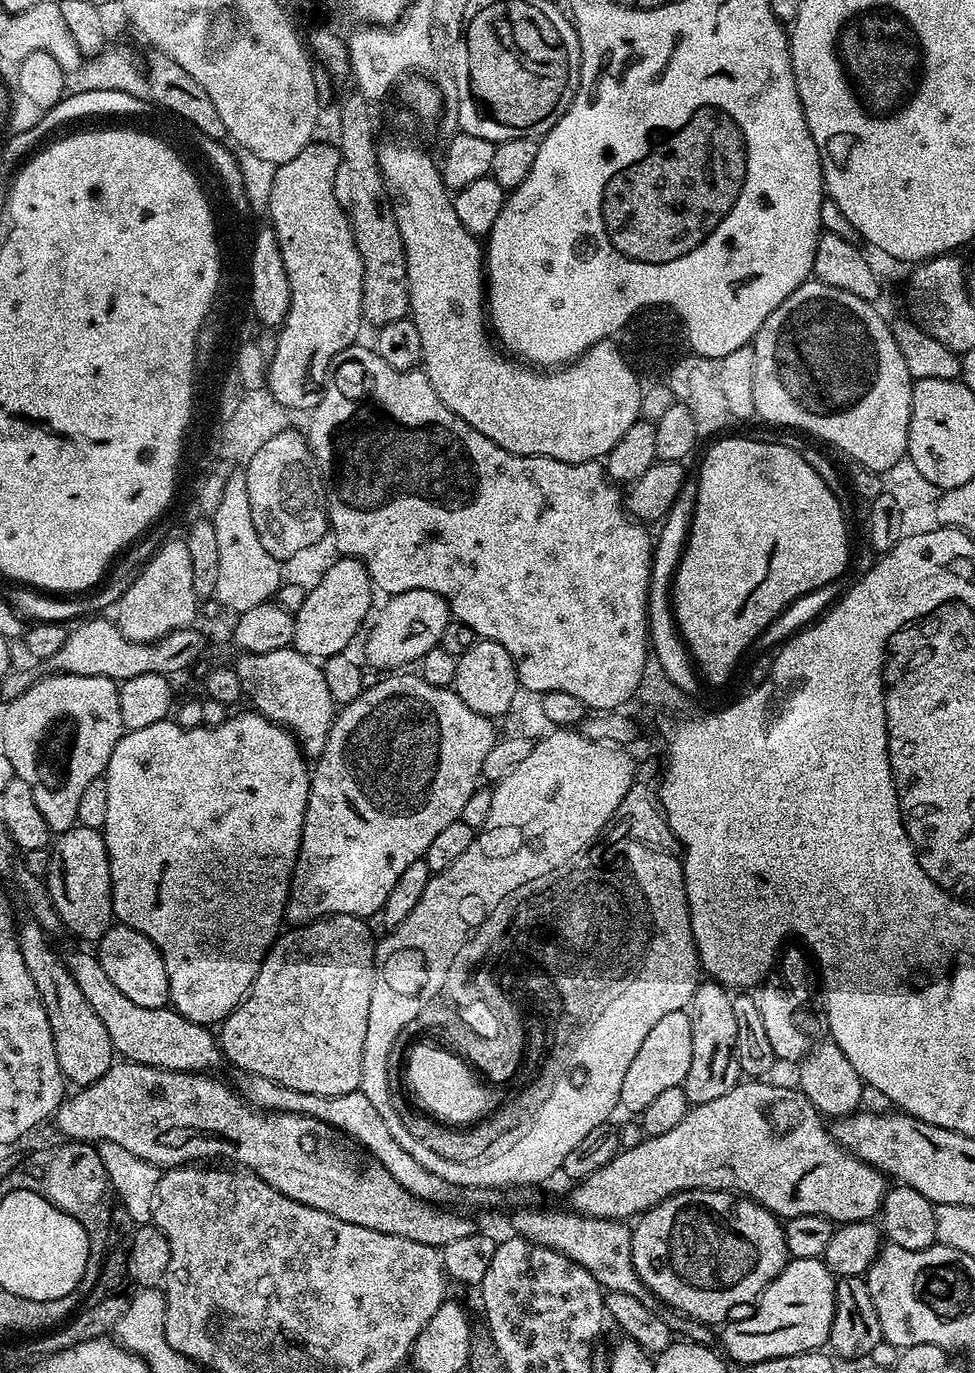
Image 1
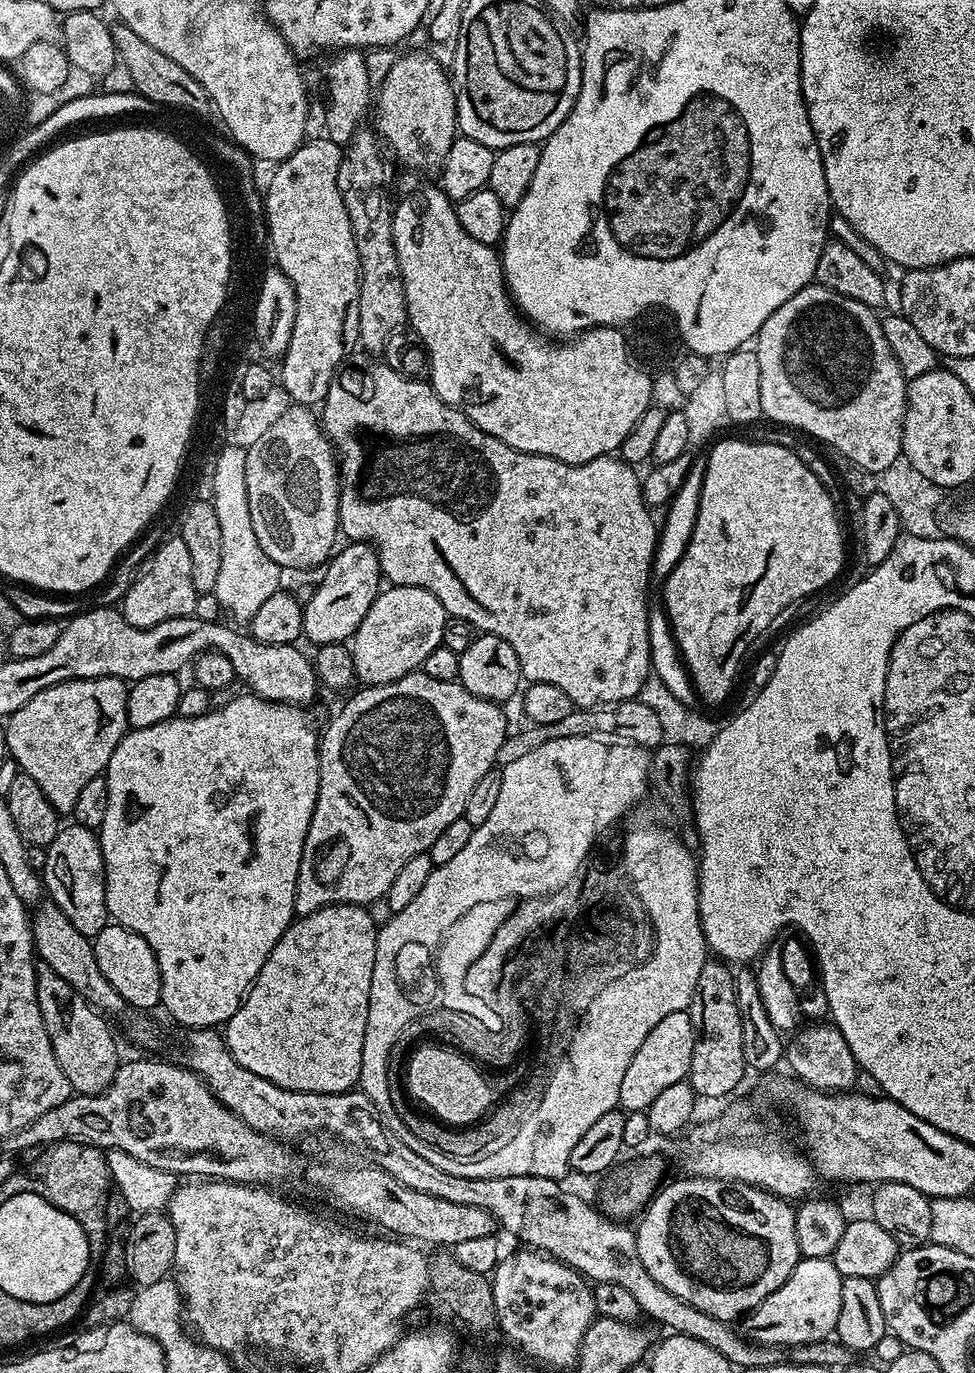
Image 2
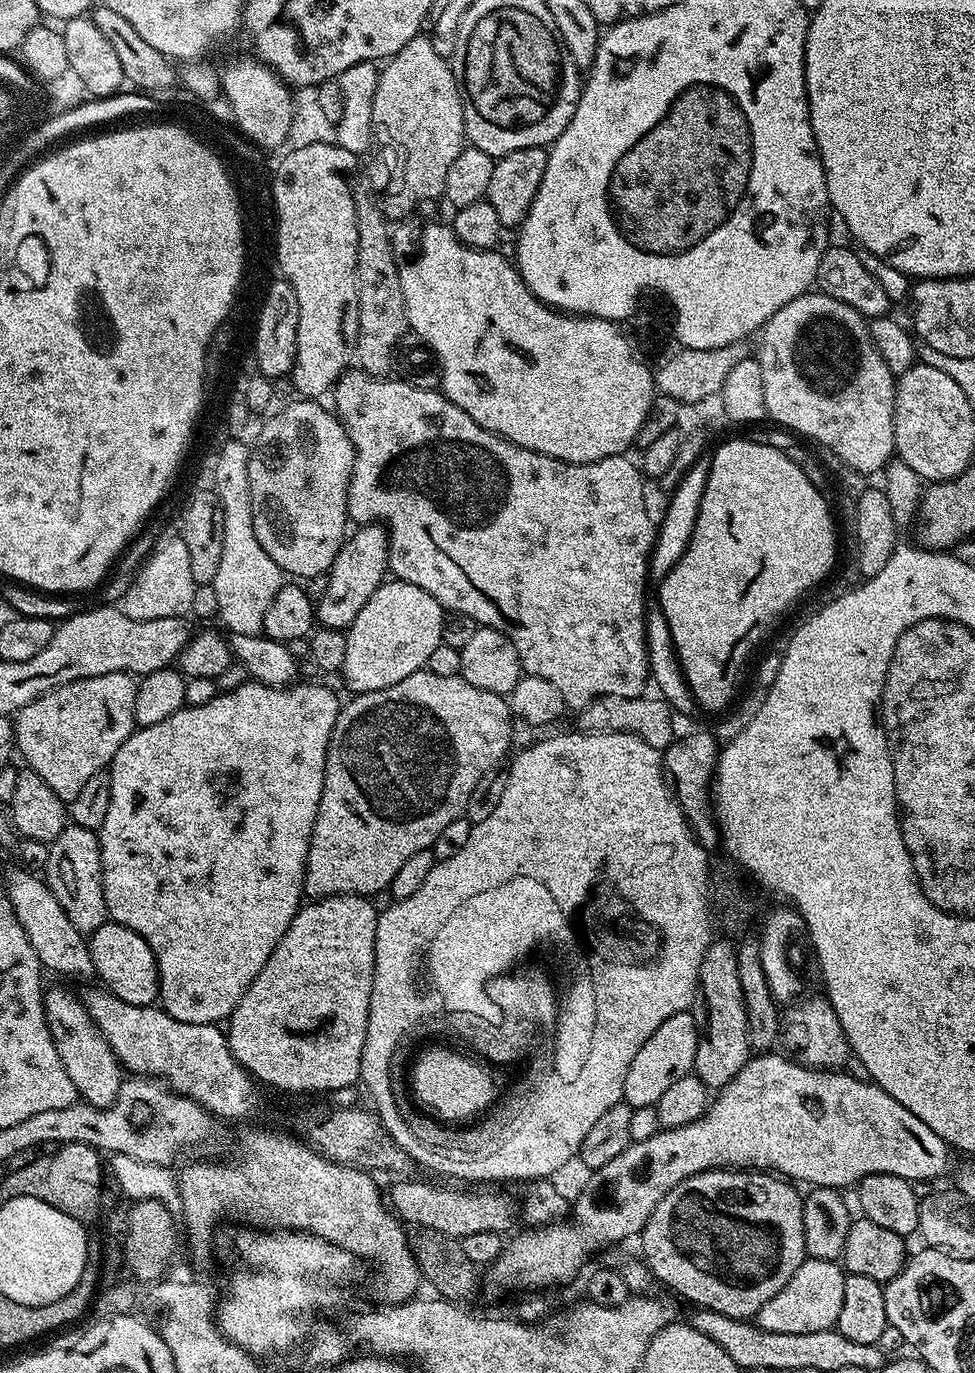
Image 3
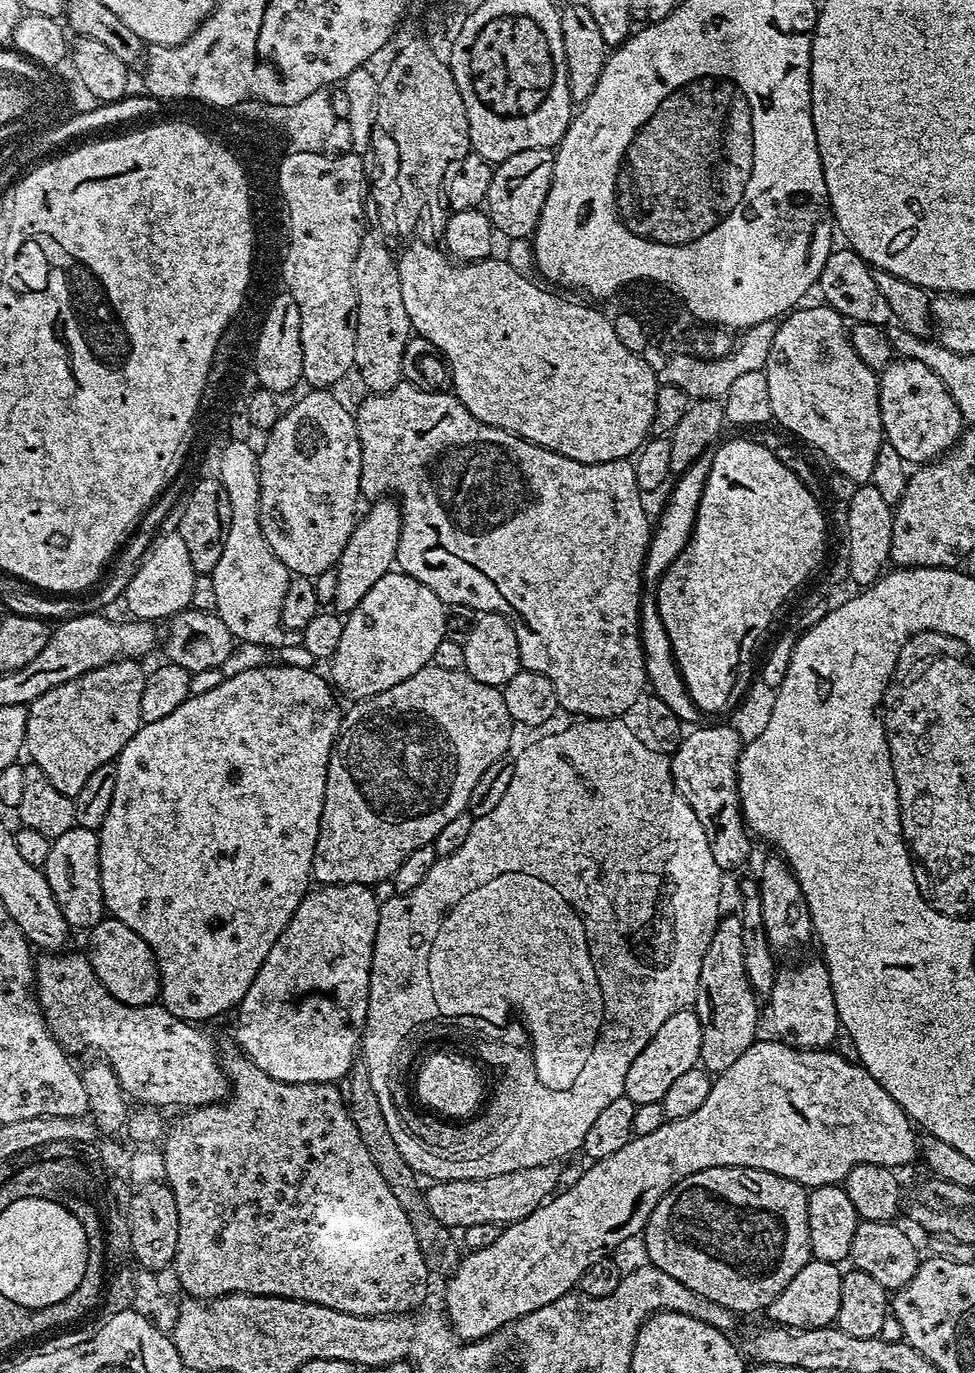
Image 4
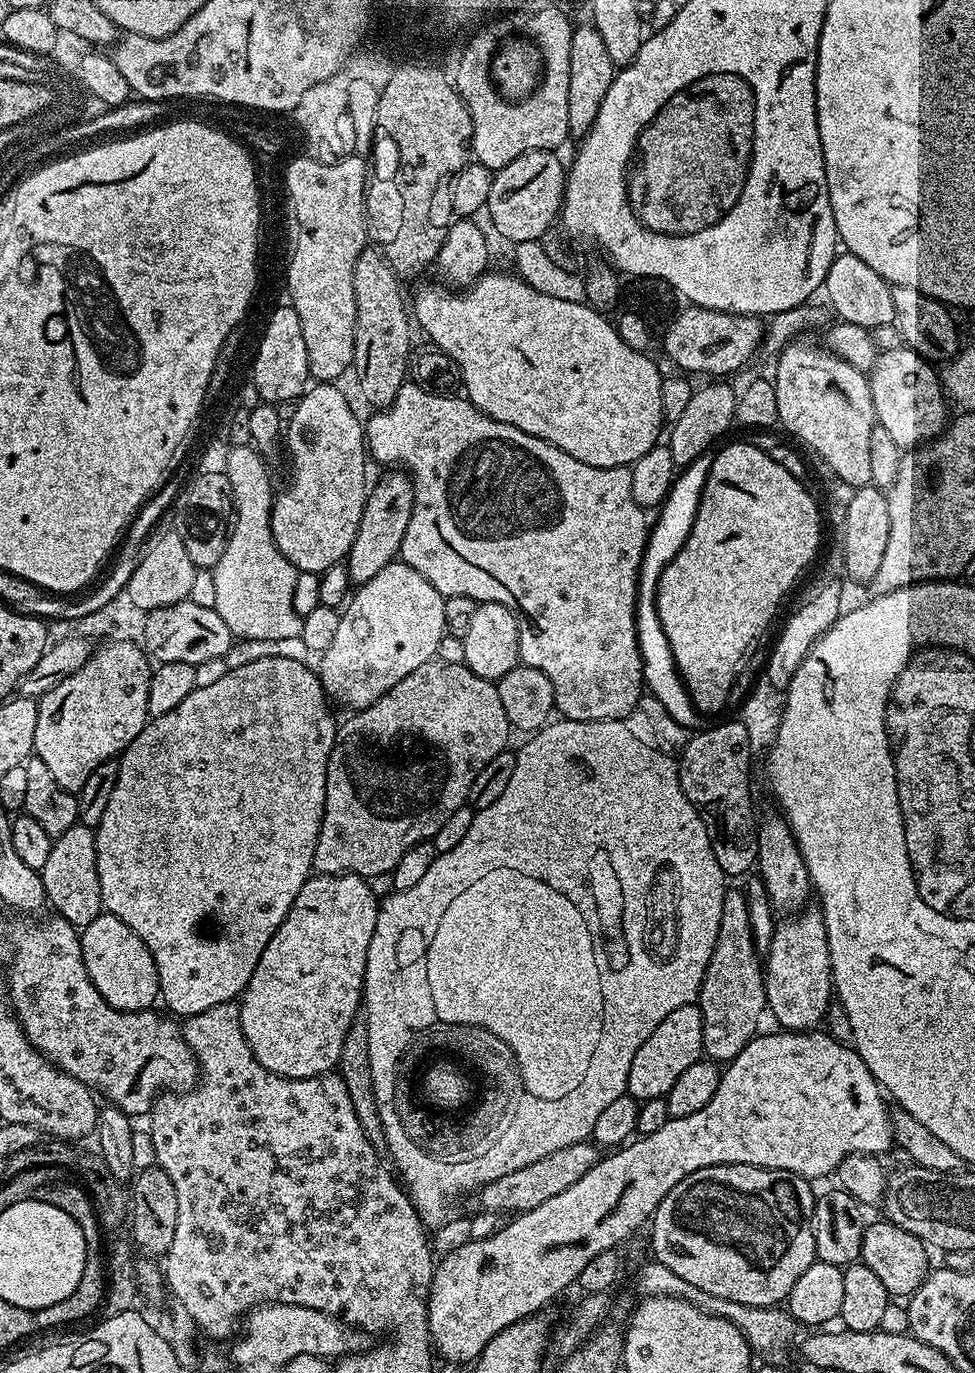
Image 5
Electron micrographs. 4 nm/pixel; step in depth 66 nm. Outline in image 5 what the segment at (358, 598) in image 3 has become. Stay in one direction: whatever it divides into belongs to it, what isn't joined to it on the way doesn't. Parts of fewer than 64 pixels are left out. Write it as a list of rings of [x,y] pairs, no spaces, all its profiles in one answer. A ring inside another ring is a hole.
[[[396,471],[400,472],[388,472],[377,484],[375,481],[367,493],[360,529],[358,534],[354,534],[354,546],[350,546],[346,557],[353,585],[359,586],[370,582],[370,578],[374,578],[378,570],[382,570],[399,557],[406,526],[410,526],[412,478],[407,471]]]

